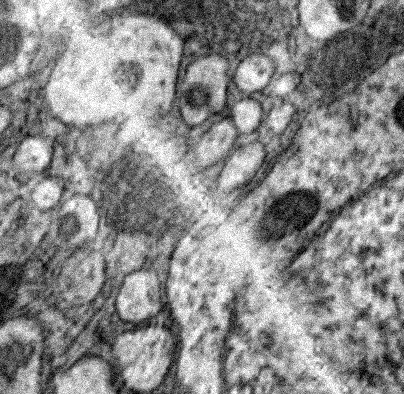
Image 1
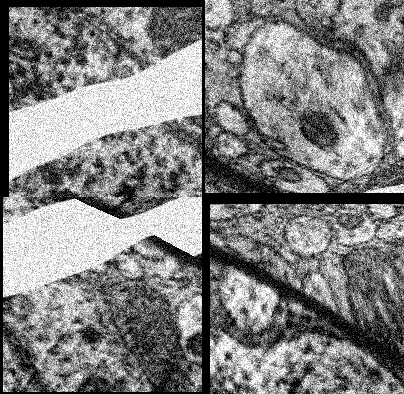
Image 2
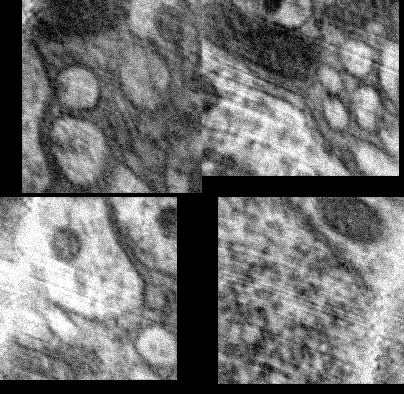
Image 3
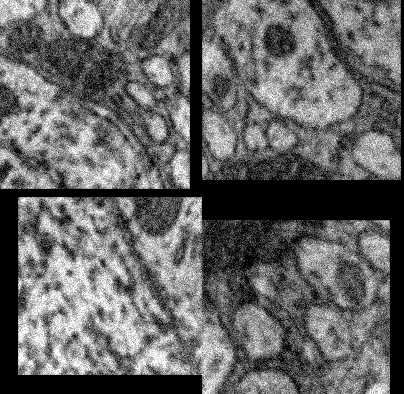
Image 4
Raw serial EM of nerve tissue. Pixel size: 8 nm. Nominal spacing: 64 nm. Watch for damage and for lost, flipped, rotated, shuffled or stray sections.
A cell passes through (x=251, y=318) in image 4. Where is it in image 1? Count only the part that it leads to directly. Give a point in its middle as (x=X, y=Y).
(x=139, y=298)

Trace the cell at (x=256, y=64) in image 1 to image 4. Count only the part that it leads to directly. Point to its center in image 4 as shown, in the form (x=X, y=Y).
(x=157, y=70)

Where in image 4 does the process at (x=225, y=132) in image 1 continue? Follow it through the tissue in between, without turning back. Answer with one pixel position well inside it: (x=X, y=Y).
(x=223, y=142)

